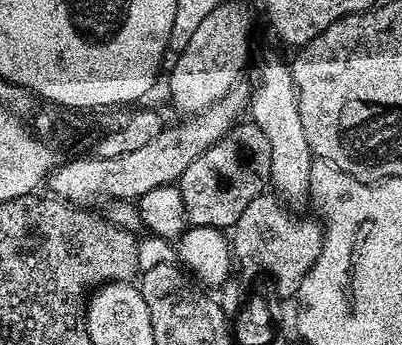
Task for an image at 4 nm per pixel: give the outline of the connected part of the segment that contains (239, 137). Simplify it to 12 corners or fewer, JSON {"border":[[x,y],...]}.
{"border":[[239,121],[182,173],[187,223],[233,228],[272,152]]}

